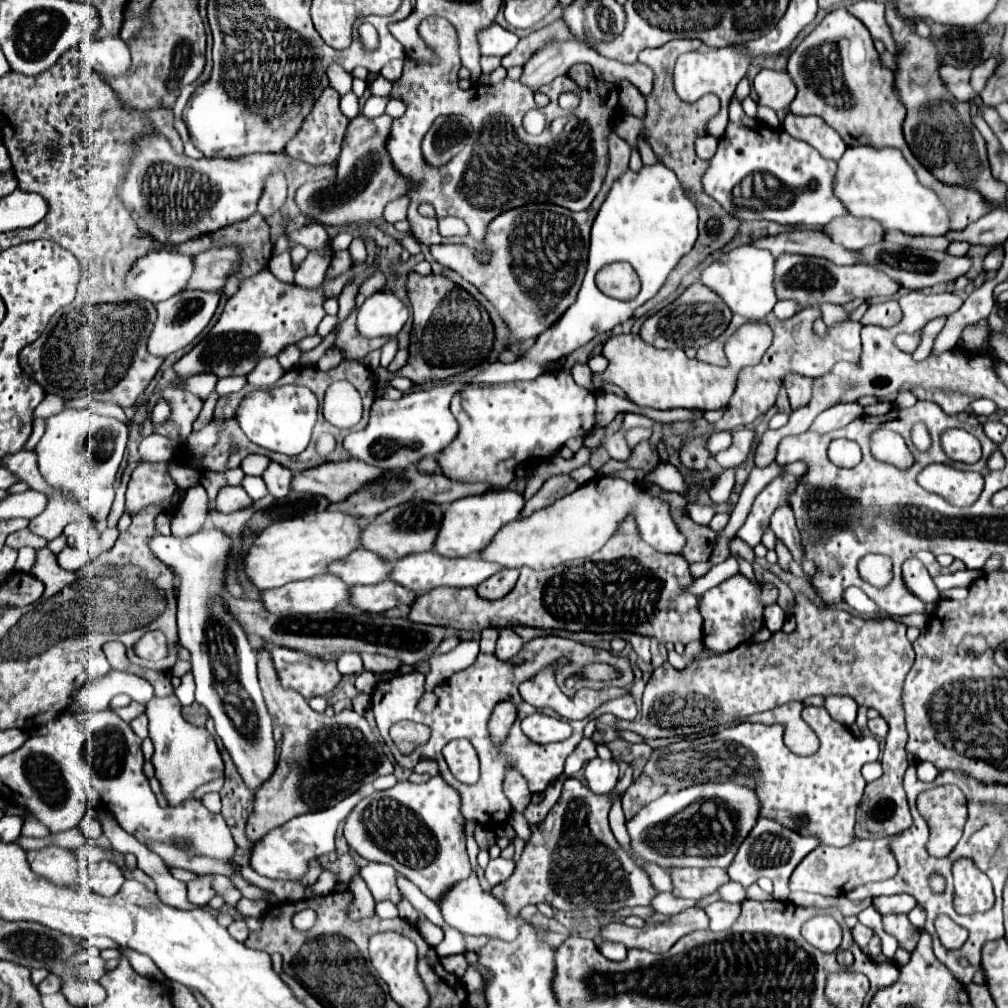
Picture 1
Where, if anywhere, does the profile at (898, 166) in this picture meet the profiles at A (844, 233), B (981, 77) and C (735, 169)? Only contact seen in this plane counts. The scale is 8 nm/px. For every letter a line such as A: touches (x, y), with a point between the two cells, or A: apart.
A: touches (867, 218)
B: apart
C: touches (835, 194)

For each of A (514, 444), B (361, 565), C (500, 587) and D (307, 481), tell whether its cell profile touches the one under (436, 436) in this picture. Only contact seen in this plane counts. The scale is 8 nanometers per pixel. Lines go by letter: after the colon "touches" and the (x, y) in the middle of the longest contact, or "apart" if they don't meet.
A: touches (455, 420)
B: apart
C: apart
D: touches (367, 463)

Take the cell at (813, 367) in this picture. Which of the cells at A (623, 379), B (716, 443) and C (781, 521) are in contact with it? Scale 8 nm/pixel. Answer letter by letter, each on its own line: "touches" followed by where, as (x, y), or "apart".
A: touches (754, 364)
B: touches (720, 431)
C: apart

